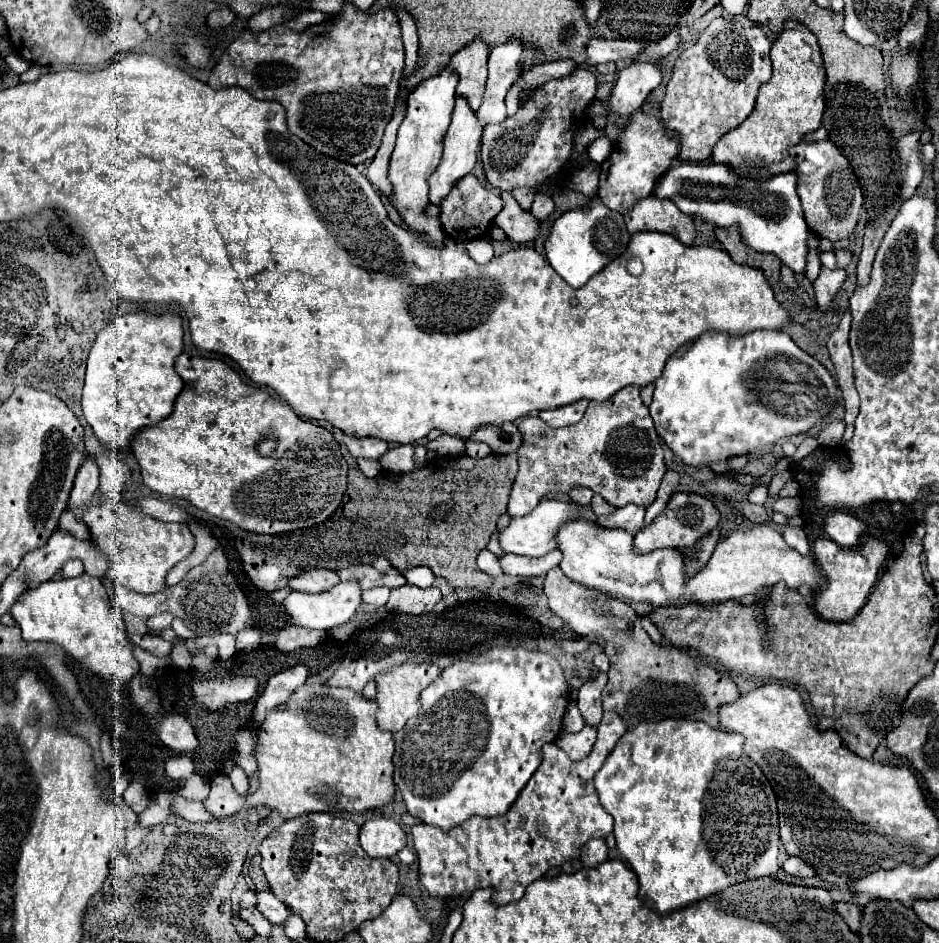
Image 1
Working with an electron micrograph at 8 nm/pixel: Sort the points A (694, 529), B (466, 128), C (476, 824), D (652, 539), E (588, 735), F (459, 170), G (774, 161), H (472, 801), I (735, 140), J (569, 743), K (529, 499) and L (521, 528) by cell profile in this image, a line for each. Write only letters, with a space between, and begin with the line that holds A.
A D
B F
C
E J
G I
H
K
L

